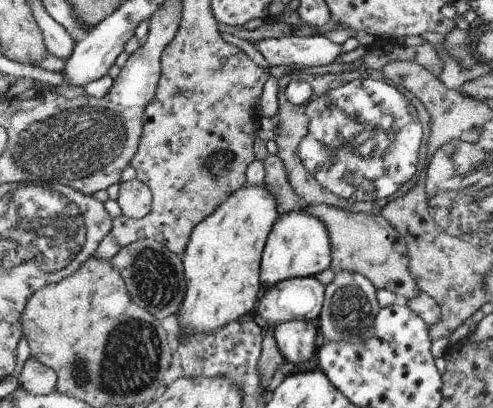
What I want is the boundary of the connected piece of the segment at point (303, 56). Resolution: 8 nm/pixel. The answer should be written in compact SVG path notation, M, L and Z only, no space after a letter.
M324 36L282 37L264 39L255 43L256 49L271 66L323 66L335 63L341 57L342 47Z

